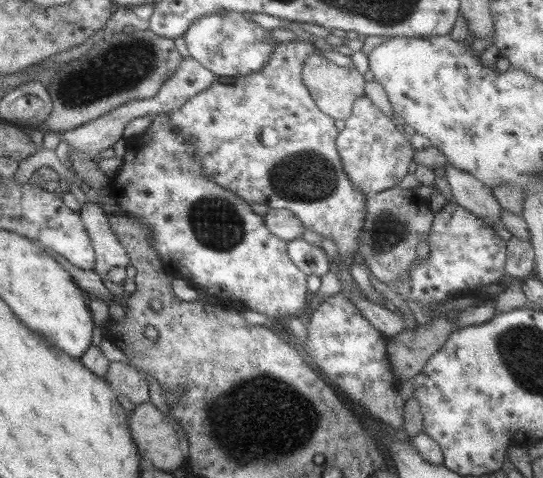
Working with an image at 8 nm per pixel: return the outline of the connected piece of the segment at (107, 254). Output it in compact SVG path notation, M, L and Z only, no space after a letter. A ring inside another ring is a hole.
M86 199L78 214L95 253L95 263L92 269L97 275L106 276L108 268L125 267L131 262L131 258L126 255L116 235L111 231L102 208Z

